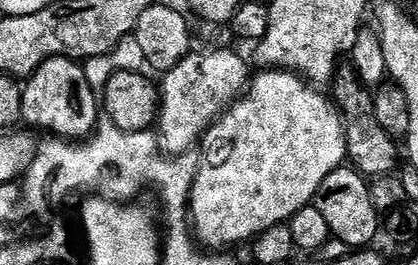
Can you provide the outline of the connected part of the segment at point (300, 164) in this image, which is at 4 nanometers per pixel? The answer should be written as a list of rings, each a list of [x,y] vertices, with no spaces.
[[[262,69],[249,80],[248,90],[219,118],[218,122],[202,136],[200,140],[199,171],[196,173],[195,183],[191,187],[188,204],[188,215],[194,218],[194,227],[198,230],[198,239],[206,249],[234,249],[237,243],[249,244],[261,231],[267,231],[269,227],[277,227],[289,221],[300,209],[311,206],[314,195],[320,189],[324,177],[332,173],[337,167],[347,162],[346,154],[346,125],[342,122],[342,116],[335,104],[329,98],[321,95],[317,86],[306,82],[300,75],[292,71],[280,71],[277,69]]]

